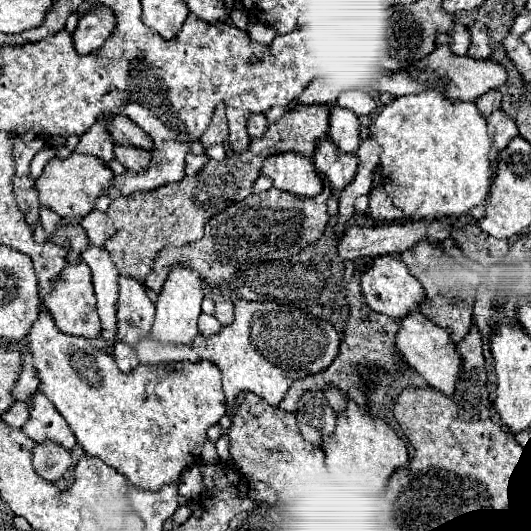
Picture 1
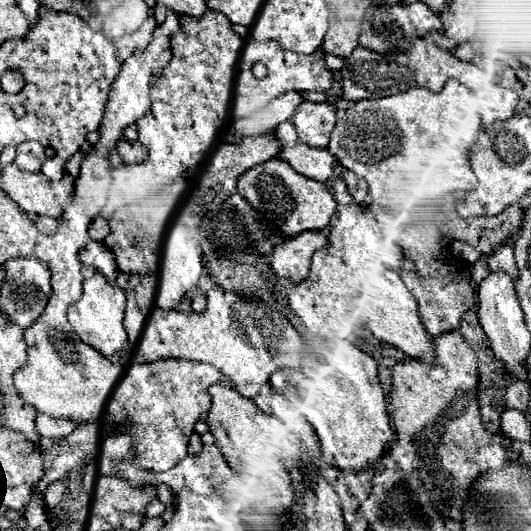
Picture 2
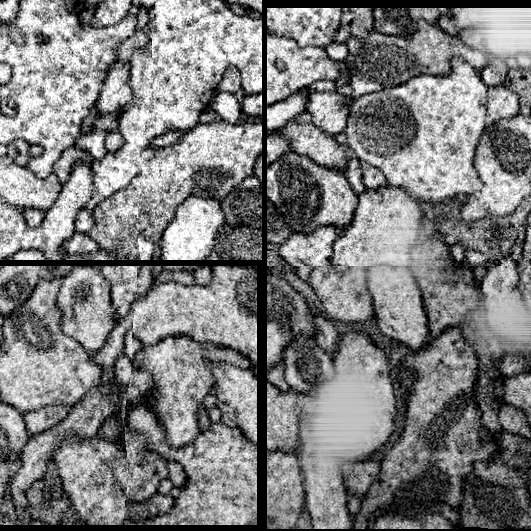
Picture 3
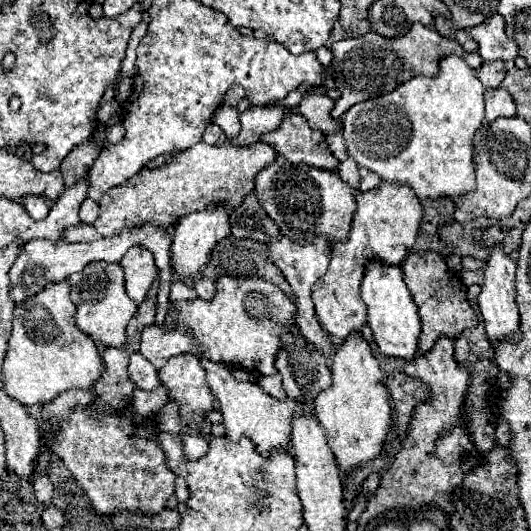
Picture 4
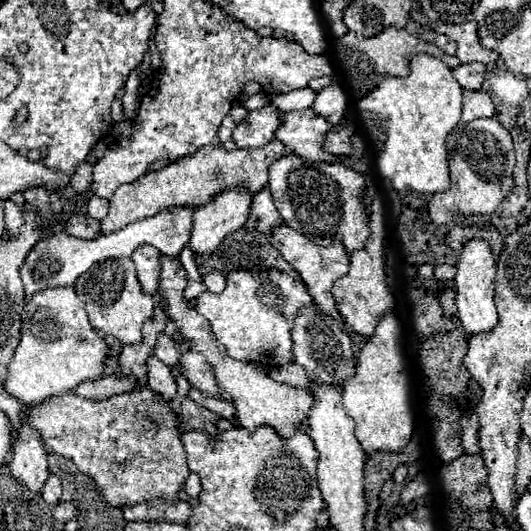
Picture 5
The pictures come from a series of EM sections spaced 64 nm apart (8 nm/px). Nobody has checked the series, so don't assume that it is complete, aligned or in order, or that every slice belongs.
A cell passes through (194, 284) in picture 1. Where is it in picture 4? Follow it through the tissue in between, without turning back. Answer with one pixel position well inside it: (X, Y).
(195, 235)

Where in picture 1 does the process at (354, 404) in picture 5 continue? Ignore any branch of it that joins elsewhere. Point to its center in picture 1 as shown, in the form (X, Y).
(362, 455)

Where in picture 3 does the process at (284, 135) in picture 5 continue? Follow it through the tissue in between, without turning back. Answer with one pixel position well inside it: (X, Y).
(305, 138)

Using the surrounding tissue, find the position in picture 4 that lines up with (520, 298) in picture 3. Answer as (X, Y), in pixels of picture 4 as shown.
(518, 312)

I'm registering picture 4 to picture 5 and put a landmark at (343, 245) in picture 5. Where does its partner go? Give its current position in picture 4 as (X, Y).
(322, 249)

